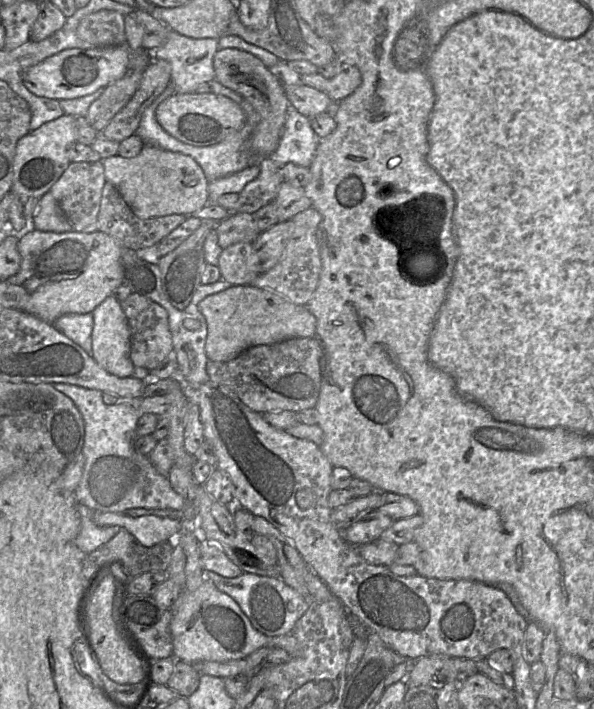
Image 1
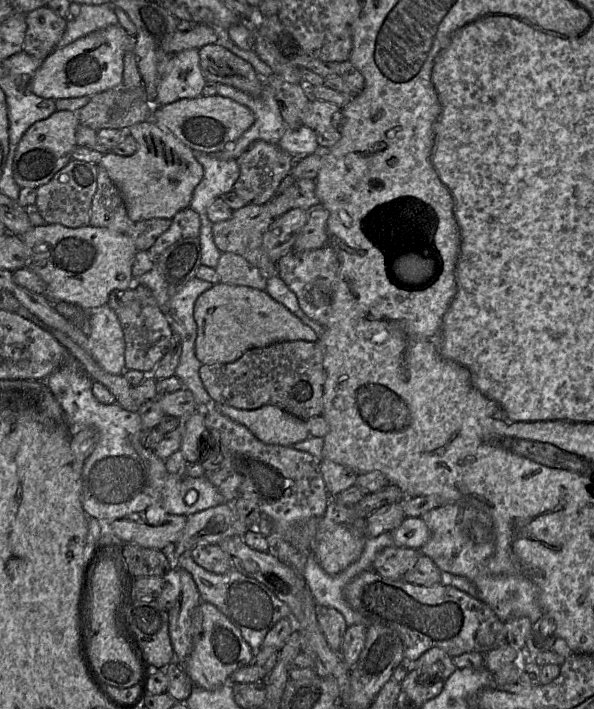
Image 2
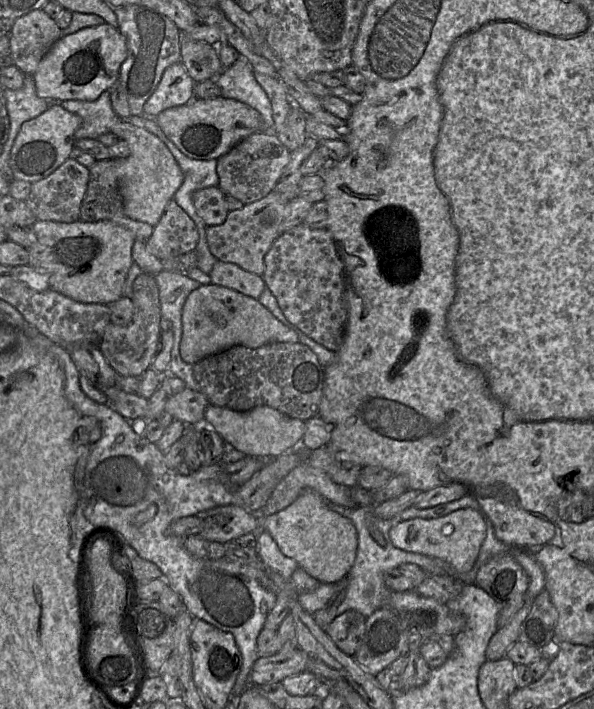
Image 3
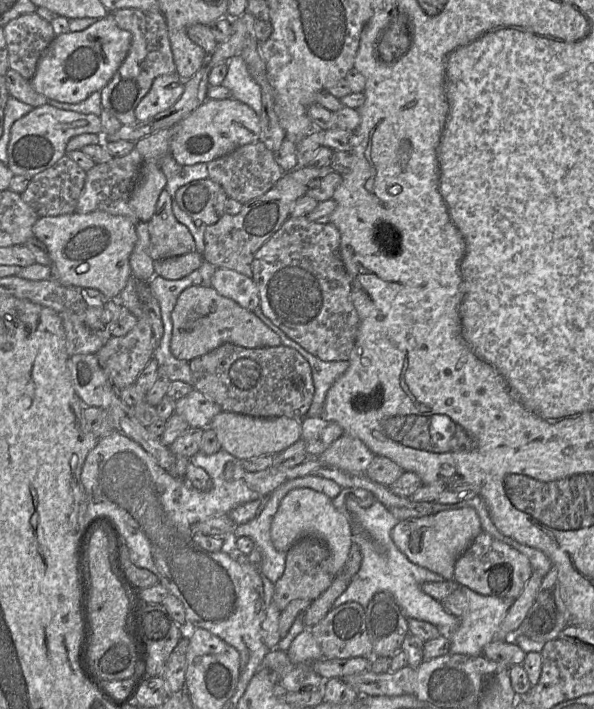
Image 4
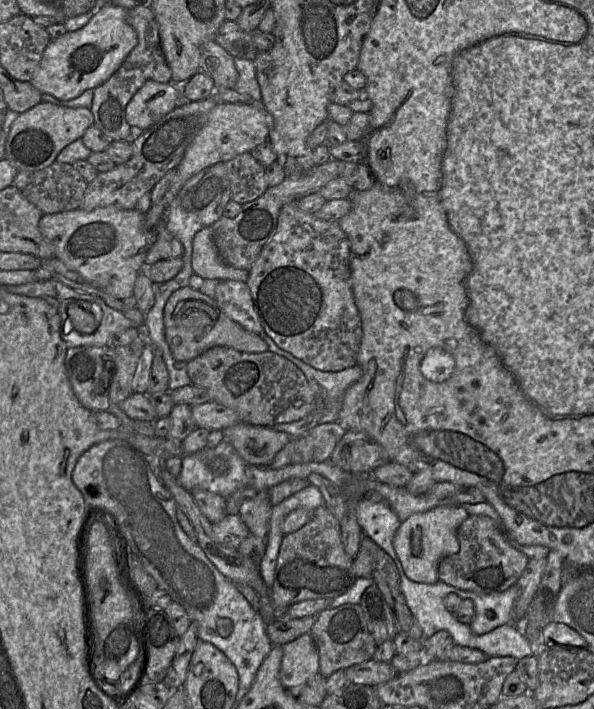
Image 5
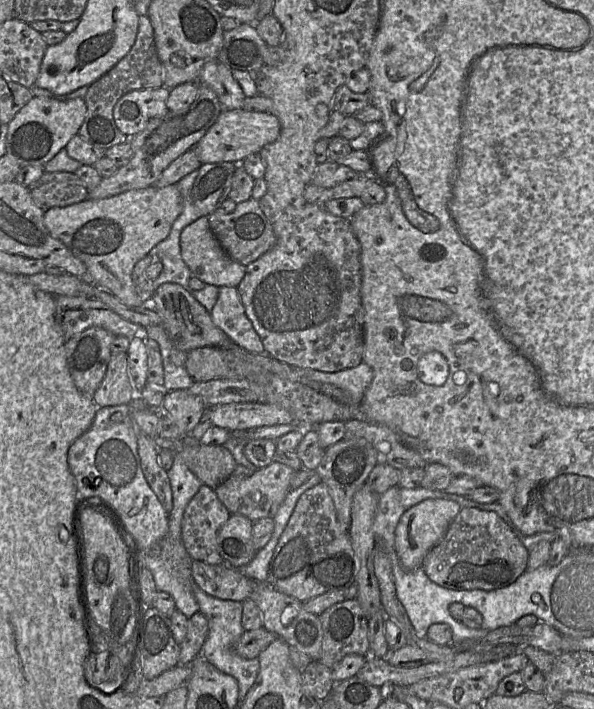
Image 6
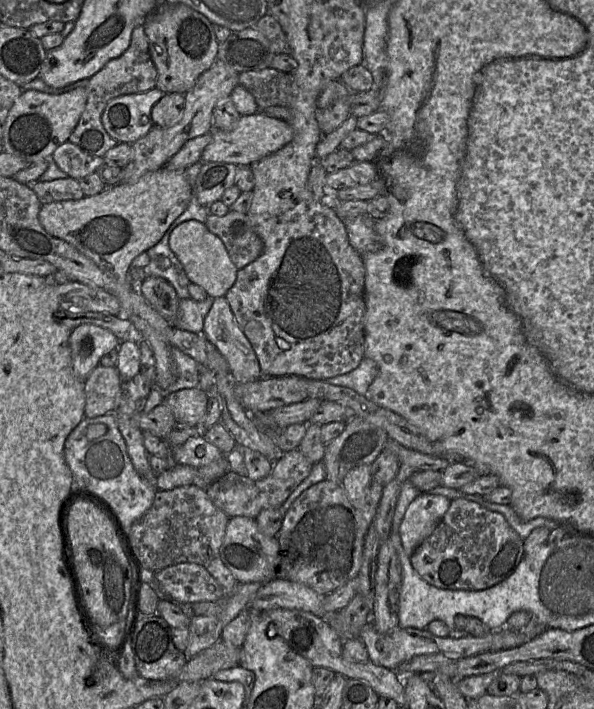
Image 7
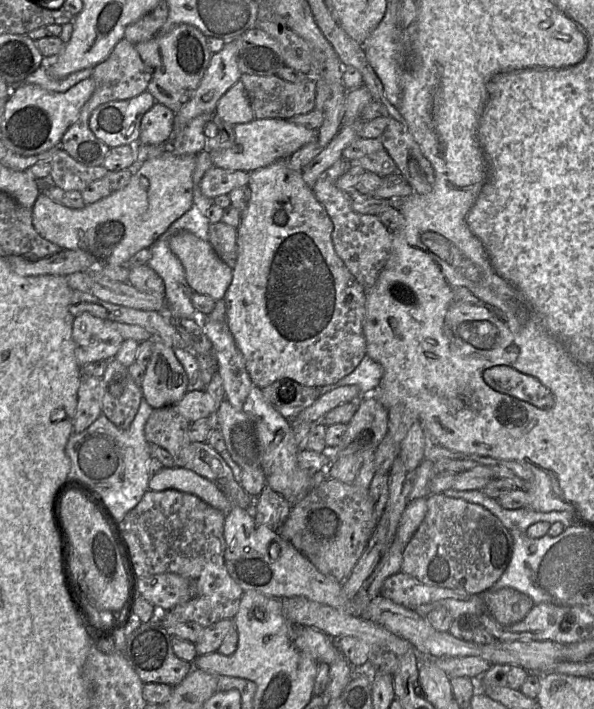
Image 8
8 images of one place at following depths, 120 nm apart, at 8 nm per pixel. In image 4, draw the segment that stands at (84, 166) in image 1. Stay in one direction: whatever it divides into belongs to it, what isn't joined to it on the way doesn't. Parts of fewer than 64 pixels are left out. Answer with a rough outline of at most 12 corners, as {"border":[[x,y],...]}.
{"border":[[65,155],[21,198],[39,217],[74,213],[86,173]]}

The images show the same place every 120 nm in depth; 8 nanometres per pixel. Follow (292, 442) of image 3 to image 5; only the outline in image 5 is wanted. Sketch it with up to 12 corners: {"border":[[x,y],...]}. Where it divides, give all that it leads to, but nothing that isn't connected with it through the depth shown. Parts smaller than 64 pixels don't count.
{"border":[[238,422],[222,430],[244,461],[268,466],[292,439]]}

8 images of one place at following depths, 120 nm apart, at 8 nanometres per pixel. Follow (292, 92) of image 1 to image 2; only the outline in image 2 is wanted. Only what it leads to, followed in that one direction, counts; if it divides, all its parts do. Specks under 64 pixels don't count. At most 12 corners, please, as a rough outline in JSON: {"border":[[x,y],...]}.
{"border":[[309,99],[303,125],[314,131],[340,129],[341,108]]}

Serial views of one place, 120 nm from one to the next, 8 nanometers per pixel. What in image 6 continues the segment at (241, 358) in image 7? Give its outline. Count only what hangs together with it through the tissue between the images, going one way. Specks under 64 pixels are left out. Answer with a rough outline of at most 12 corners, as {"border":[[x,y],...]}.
{"border":[[220,287],[213,323],[241,349],[269,356],[237,287]]}

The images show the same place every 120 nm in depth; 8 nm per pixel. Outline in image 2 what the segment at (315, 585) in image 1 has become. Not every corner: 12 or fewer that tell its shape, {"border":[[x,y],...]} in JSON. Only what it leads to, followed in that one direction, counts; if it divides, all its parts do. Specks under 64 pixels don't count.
{"border":[[185,551],[201,601],[239,629],[254,652],[289,606],[235,569],[215,574]]}

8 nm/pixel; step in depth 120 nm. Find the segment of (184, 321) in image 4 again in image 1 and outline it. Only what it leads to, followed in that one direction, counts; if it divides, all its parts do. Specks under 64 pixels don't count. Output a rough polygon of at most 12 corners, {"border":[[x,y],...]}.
{"border":[[251,285],[209,295],[205,353],[310,338],[305,306]]}

